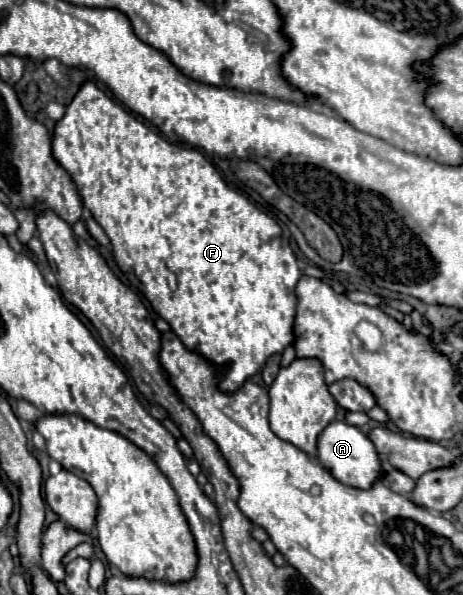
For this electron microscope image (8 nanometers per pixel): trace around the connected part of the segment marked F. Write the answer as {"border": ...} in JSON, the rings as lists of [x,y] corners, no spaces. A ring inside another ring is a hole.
{"border":[[[85,81],[79,87],[73,101],[69,105],[65,105],[65,115],[55,123],[51,153],[53,153],[53,159],[73,177],[73,181],[77,185],[77,191],[83,199],[83,205],[91,211],[95,221],[107,233],[107,237],[113,245],[115,261],[117,261],[119,269],[125,273],[125,277],[129,279],[129,283],[139,293],[149,297],[149,303],[155,309],[155,313],[171,325],[173,333],[183,341],[183,345],[187,349],[201,353],[205,359],[213,361],[219,367],[223,367],[223,365],[227,367],[225,379],[219,385],[223,391],[235,391],[239,385],[245,383],[245,379],[249,379],[251,375],[261,371],[261,367],[265,365],[265,361],[271,355],[281,353],[287,345],[293,343],[293,331],[291,329],[293,329],[295,305],[297,305],[295,285],[301,277],[301,271],[297,267],[297,259],[293,255],[289,239],[283,235],[283,229],[279,227],[279,223],[270,214],[259,211],[255,203],[243,193],[226,185],[220,171],[208,159],[205,159],[197,149],[187,149],[187,147],[165,141],[159,133],[151,131],[143,121],[139,121],[133,113],[129,113],[121,103],[109,99],[91,81]]]}

